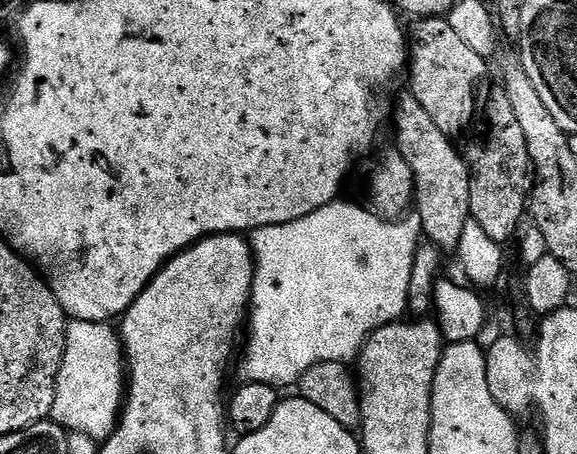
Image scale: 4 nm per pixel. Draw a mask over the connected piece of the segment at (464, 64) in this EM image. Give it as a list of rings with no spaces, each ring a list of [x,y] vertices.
[[[426,16],[411,28],[411,71],[408,91],[427,110],[427,115],[450,138],[468,126],[477,112],[477,91],[485,80],[489,68],[486,57],[475,54],[463,43],[462,36],[451,27],[447,18]]]

